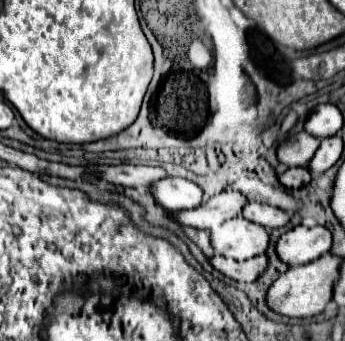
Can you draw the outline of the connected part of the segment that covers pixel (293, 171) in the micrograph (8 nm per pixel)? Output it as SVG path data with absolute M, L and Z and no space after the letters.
M288 168L278 176L278 182L310 182L308 168Z

